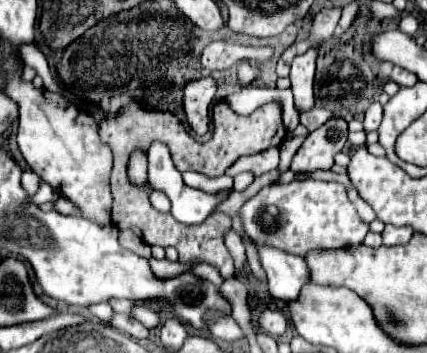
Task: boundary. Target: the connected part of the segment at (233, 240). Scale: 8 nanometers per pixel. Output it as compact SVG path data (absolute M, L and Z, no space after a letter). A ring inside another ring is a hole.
M233 227L225 233L225 245L235 259L235 271L241 271L243 265L245 265L245 245L243 245L239 233Z

